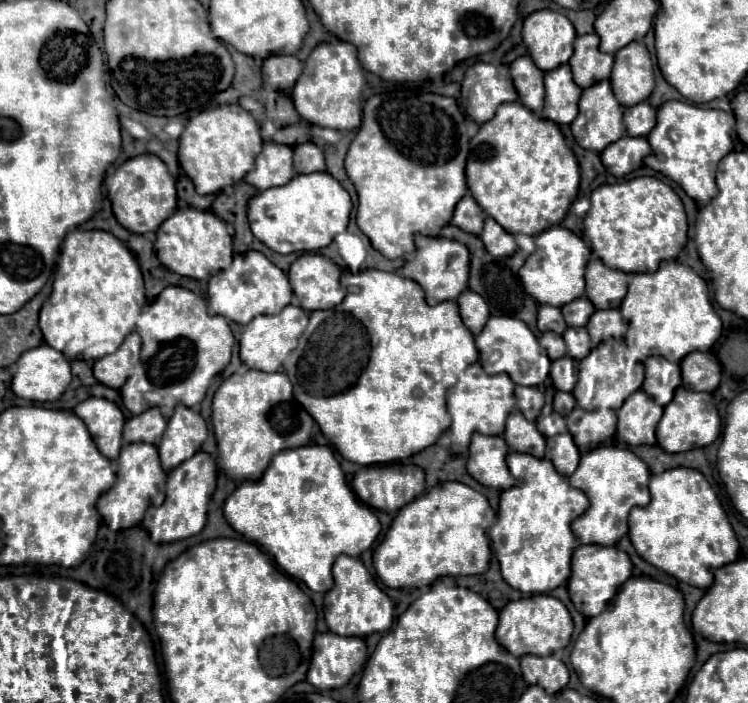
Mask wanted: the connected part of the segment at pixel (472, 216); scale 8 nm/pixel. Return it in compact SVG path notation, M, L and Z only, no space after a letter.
M465 195L459 203L457 203L457 209L455 209L455 215L453 215L453 225L467 231L467 233L473 233L473 235L479 235L481 229L483 229L483 221L485 221L485 213L481 211L481 207L473 201L471 195Z

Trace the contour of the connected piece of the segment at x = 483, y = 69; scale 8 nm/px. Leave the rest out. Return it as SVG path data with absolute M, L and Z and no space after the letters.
M475 63L465 71L461 83L461 95L467 115L479 125L493 119L495 109L501 103L517 101L507 65Z

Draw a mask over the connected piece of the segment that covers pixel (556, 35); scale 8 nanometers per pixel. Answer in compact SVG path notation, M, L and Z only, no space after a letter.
M551 9L531 13L523 21L523 43L541 71L551 71L569 61L577 37L571 21Z

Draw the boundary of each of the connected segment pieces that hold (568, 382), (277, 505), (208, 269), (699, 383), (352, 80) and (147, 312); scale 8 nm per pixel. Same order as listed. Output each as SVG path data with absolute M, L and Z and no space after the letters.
M563 357L563 359L557 359L555 363L551 363L551 379L553 379L553 385L555 389L559 391L573 391L575 387L575 361L569 359L569 357Z
M319 445L285 449L279 455L275 455L263 479L243 481L235 489L235 493L225 501L223 511L235 531L239 531L247 539L263 547L267 553L271 553L275 563L287 575L291 575L297 581L303 581L311 591L319 591L319 593L327 593L333 587L331 585L333 561L339 555L359 557L375 543L381 531L381 523L373 515L373 511L361 505L355 493L351 493L349 485L345 483L345 475L337 459L333 457L333 451L329 447L319 447Z
M185 207L177 209L169 219L161 223L161 227L157 229L155 251L159 261L173 273L191 279L209 279L217 271L231 267L233 235L233 226L213 215L211 211Z
M689 353L681 361L683 373L683 387L693 391L715 391L721 381L721 367L719 361L711 353Z
M335 41L321 43L307 57L303 75L297 79L291 99L297 113L319 127L351 131L361 125L361 89L365 83L365 71L357 59L357 49L351 43Z
M165 287L161 295L147 305L137 319L137 333L143 339L141 363L143 371L135 371L119 389L123 405L139 415L149 407L159 407L165 419L173 415L177 403L199 407L211 379L231 361L233 333L221 315L207 315L207 303L183 287Z

